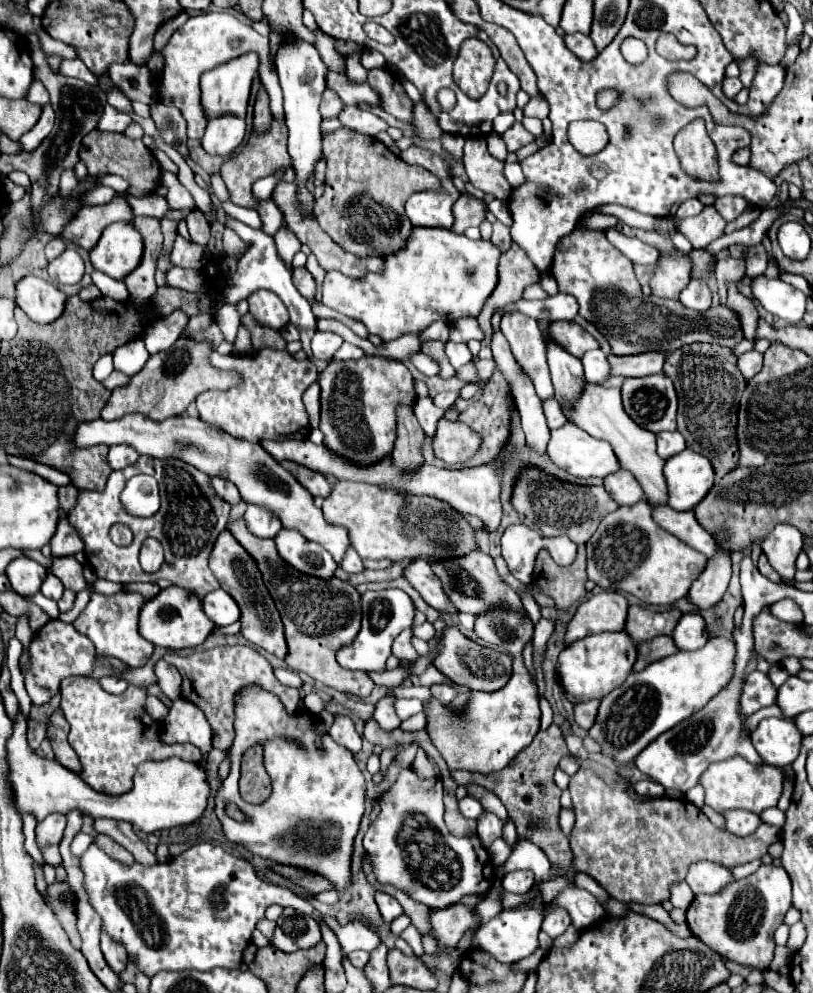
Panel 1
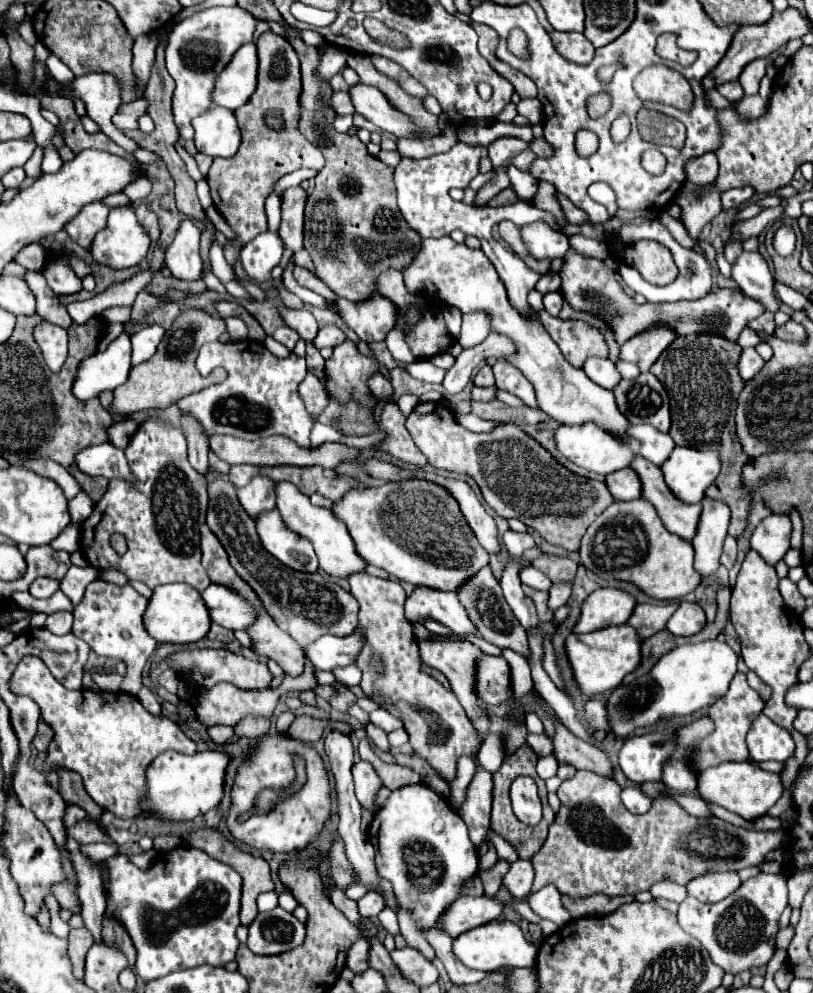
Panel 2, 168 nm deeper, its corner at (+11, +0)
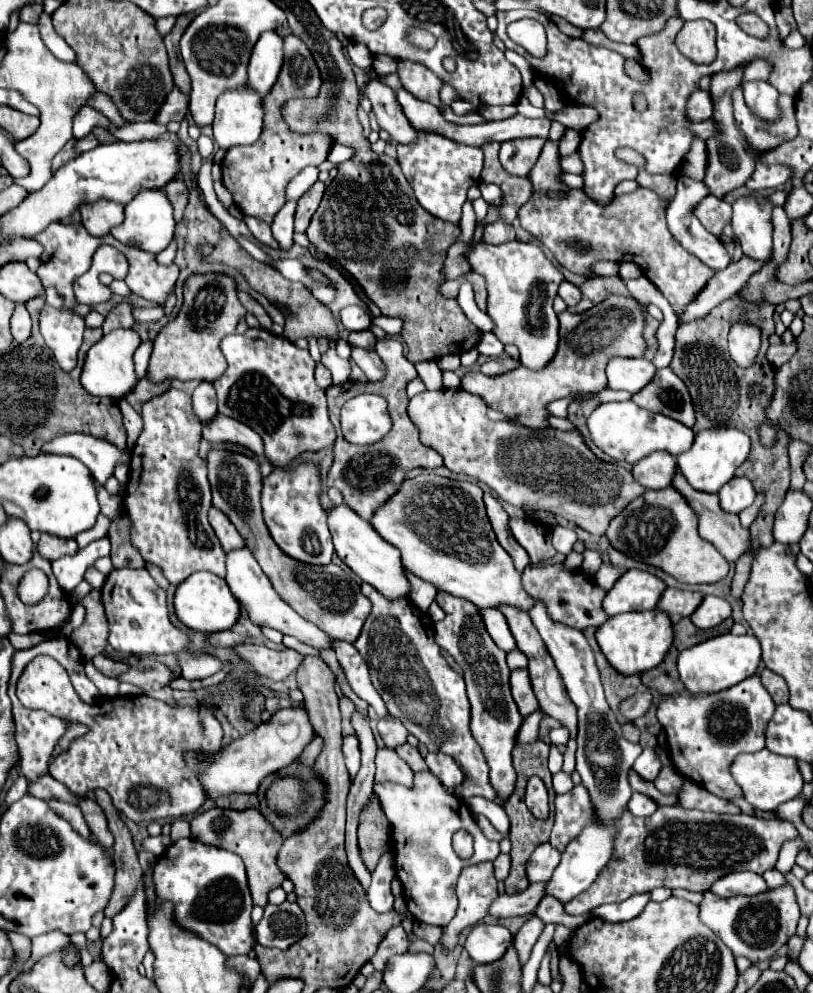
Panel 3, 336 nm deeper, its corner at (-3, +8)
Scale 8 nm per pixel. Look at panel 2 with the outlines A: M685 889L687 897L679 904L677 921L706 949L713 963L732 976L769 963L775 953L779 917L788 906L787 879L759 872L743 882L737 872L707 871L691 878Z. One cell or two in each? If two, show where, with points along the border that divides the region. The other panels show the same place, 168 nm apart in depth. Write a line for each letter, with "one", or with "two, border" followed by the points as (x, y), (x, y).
A: two, border (742, 881), (732, 892), (716, 902), (701, 902), (693, 896), (687, 896)

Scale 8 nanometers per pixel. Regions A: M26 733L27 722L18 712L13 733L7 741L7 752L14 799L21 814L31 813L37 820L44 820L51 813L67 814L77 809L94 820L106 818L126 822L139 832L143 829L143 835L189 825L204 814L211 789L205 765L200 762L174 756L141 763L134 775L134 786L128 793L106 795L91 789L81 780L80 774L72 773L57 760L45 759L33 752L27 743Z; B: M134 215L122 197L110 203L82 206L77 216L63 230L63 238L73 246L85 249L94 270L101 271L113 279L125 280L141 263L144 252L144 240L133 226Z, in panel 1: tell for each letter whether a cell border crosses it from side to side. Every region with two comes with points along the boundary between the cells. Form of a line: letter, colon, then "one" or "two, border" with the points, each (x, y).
A: one
B: two, border (131, 222), (117, 221), (109, 224), (102, 231), (89, 252)

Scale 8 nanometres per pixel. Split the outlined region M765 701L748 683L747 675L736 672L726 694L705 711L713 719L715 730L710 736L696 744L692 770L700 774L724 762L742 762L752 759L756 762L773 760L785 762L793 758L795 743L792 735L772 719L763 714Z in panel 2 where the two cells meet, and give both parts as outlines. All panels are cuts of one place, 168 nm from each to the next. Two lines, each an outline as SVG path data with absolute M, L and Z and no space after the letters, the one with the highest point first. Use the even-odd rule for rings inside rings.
M736 672L726 694L705 711L713 719L715 730L710 736L701 739L696 744L695 758L692 770L700 774L724 762L742 762L749 760L749 751L746 743L747 733L758 715L763 714L765 701L754 691L748 683L747 675Z
M764 714L758 715L752 722L746 743L749 759L756 762L785 762L788 758L793 758L795 750L792 735Z

